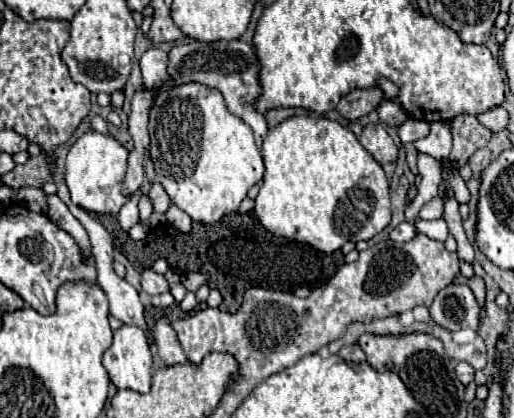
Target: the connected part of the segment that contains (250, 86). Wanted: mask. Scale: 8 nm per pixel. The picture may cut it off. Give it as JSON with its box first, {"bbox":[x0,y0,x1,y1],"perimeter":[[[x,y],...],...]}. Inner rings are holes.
{"bbox":[167,40,267,148],"perimeter":[[[191,40],[187,44],[175,44],[167,56],[169,56],[167,74],[173,86],[201,82],[203,86],[217,88],[223,94],[227,110],[253,128],[255,144],[261,148],[263,138],[267,136],[267,122],[265,122],[265,116],[259,114],[251,106],[251,102],[261,94],[261,86],[259,86],[259,62],[257,62],[253,48],[249,48],[247,42],[243,40],[223,42],[221,40],[221,42],[205,44],[205,42]]]}

